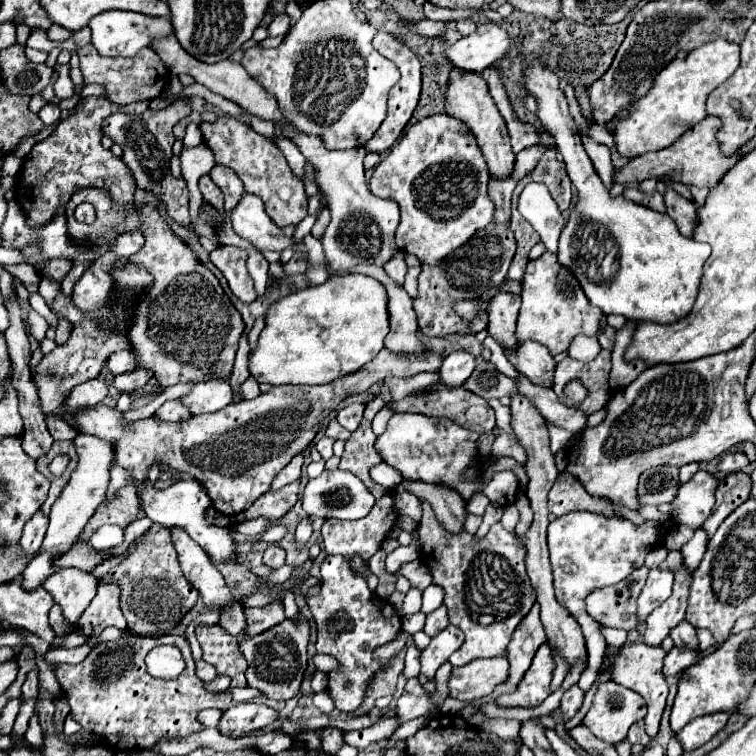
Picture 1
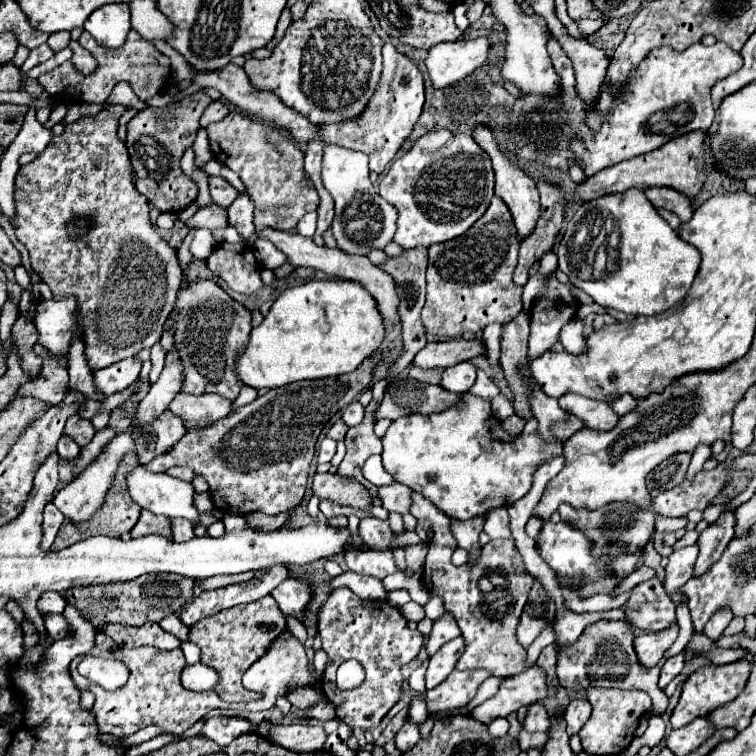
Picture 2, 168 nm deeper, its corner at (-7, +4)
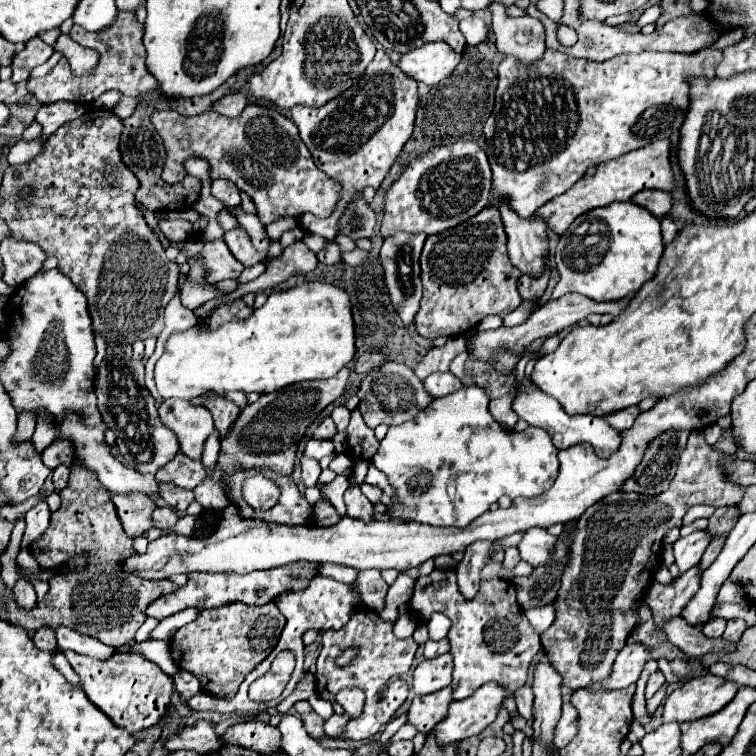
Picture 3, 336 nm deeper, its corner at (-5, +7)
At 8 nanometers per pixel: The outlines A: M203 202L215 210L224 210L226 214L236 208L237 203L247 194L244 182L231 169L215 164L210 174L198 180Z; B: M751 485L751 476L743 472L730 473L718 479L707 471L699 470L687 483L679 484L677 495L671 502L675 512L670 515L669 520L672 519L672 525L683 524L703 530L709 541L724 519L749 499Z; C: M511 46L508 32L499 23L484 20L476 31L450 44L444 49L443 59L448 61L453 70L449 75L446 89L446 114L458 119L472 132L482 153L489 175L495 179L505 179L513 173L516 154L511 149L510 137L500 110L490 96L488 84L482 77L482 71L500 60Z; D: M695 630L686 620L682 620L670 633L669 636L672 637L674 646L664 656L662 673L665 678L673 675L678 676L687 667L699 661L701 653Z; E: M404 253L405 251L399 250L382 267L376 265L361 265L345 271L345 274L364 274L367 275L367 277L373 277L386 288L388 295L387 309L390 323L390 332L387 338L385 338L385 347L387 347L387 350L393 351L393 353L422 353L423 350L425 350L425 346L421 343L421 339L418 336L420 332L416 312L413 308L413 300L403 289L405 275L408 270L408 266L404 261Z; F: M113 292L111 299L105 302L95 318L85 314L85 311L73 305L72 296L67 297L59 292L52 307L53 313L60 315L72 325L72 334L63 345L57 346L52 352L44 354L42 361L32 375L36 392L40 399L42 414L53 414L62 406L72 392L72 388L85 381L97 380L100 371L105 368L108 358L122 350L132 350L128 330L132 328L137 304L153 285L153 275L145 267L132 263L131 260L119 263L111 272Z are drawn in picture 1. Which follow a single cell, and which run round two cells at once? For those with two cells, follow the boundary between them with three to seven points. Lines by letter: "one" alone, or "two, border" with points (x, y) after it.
A: two, border (209, 174), (211, 180), (223, 195), (223, 209)
B: two, border (720, 479), (714, 491), (713, 506), (709, 515), (701, 524), (701, 528)
C: two, border (453, 69), (475, 71), (481, 74)
D: two, border (673, 647), (683, 646), (686, 649), (698, 651)
E: two, border (382, 266), (383, 270), (402, 287)
F: one

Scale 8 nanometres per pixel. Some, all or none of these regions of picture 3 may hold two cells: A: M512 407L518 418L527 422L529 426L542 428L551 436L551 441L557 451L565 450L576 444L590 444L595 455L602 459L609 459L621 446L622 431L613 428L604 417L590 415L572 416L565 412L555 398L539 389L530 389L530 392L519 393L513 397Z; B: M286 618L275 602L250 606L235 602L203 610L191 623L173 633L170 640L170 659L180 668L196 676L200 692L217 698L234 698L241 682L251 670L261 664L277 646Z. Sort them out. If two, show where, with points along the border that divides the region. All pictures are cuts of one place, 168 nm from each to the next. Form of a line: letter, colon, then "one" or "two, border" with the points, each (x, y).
A: one
B: one

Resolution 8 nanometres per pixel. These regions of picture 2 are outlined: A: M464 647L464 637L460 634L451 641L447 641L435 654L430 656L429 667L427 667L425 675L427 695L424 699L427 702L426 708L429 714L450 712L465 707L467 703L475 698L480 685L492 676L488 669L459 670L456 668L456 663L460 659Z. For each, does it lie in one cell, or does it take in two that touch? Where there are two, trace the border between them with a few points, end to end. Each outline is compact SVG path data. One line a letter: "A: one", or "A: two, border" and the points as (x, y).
A: two, border (456, 668), (443, 680), (427, 690)

